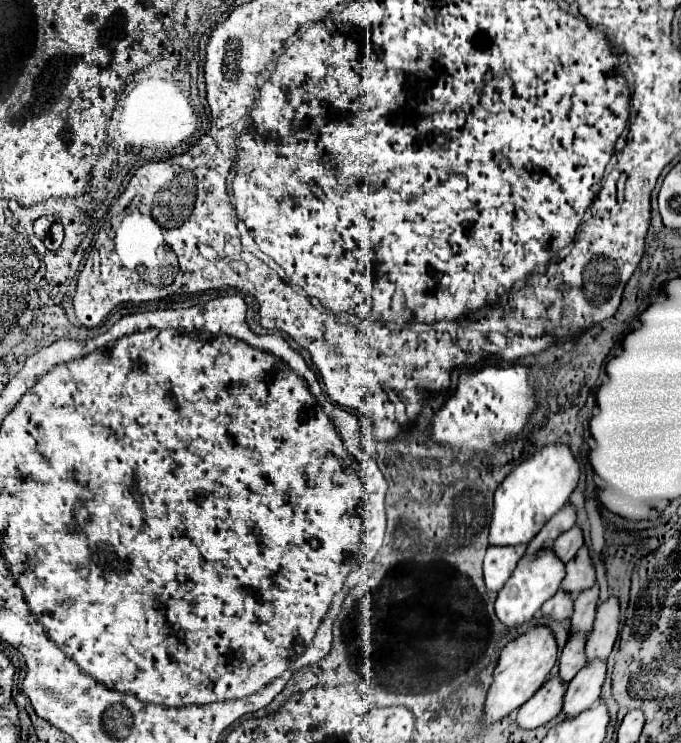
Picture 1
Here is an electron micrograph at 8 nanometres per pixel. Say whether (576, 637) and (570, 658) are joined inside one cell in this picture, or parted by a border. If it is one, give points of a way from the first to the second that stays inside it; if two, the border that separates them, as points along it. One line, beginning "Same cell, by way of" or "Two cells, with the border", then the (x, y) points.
Same cell, by way of (575, 648)

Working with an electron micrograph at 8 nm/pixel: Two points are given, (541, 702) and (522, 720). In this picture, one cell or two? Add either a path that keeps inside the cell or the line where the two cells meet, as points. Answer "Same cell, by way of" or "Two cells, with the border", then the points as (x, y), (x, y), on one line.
Same cell, by way of (530, 710)

